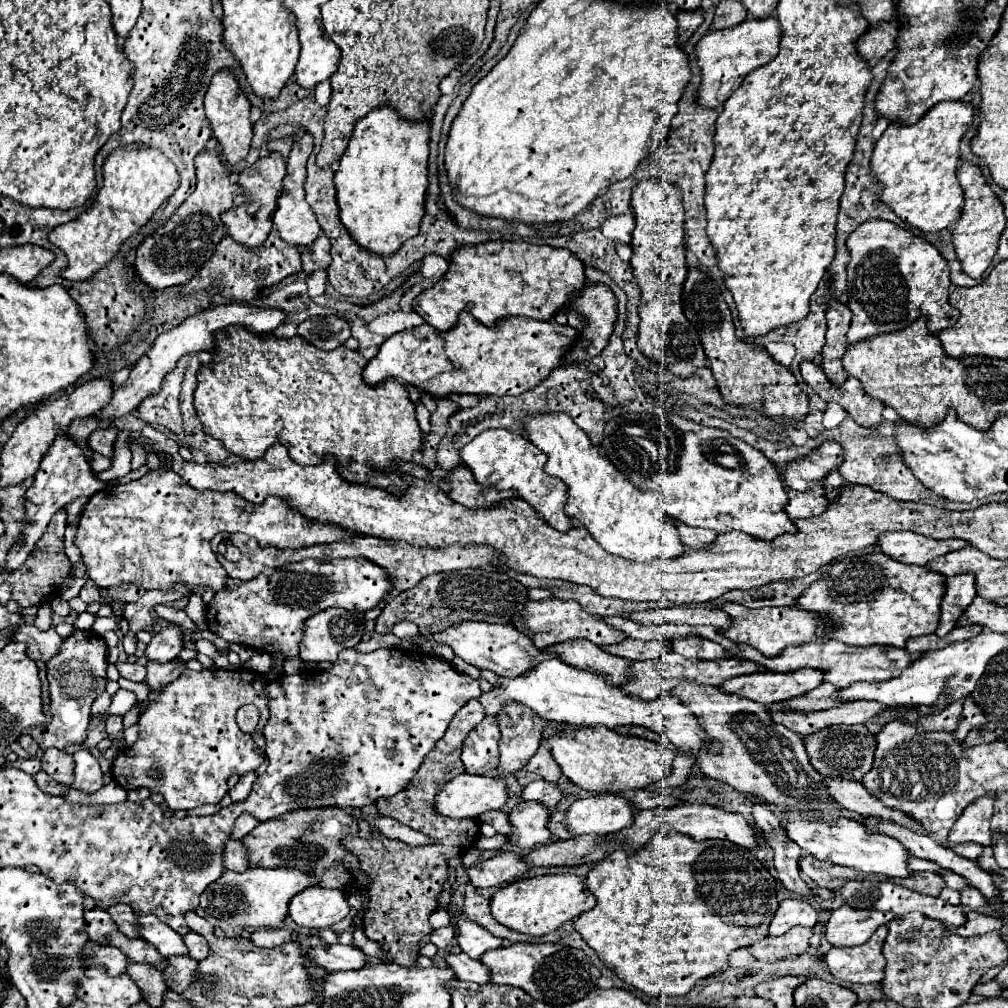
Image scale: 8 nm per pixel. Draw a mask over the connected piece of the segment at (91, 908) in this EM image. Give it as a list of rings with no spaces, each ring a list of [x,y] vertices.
[[[93,899],[85,901],[85,929],[89,933],[89,939],[97,943],[107,943],[107,935],[111,931],[117,931],[111,915],[99,905],[95,905]]]

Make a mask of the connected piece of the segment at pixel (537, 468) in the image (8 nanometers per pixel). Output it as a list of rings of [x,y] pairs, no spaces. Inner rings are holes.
[[[487,429],[461,449],[461,459],[473,471],[477,483],[481,483],[483,487],[515,489],[527,503],[531,503],[537,509],[537,513],[541,513],[541,517],[551,527],[567,531],[575,525],[575,519],[571,519],[563,511],[568,487],[557,477],[545,473],[543,467],[547,463],[547,455],[523,435],[507,429]]]

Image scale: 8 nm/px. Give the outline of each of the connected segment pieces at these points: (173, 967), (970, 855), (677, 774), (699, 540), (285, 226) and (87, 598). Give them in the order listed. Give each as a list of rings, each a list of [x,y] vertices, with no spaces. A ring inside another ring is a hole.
[[[177,955],[169,959],[169,965],[165,969],[165,979],[169,989],[175,993],[183,993],[189,985],[191,979],[195,979],[195,967],[199,965],[197,959],[191,959],[187,955]]]
[[[947,841],[947,845],[945,845],[947,849],[953,849],[957,855],[963,855],[963,857],[967,857],[967,859],[971,859],[971,861],[975,861],[977,863],[977,857],[981,855],[981,851],[983,851],[983,847],[979,847],[979,843],[975,845],[975,843],[961,843],[961,845],[951,845],[949,841]]]
[[[677,751],[675,759],[673,759],[673,773],[665,779],[665,787],[681,785],[689,777],[693,765],[695,765],[695,759],[691,755],[681,755],[681,751]]]
[[[675,523],[675,525],[677,525],[677,531],[679,531],[679,535],[681,535],[681,541],[683,541],[687,547],[709,547],[709,545],[717,539],[717,533],[715,533],[715,531],[687,527],[685,523]]]
[[[305,133],[301,139],[297,139],[297,141],[293,143],[291,155],[289,155],[289,159],[287,159],[287,175],[285,175],[285,179],[283,179],[283,193],[281,193],[279,201],[277,201],[277,211],[273,213],[273,225],[277,227],[279,237],[281,237],[285,243],[289,243],[289,245],[293,245],[293,247],[299,247],[299,249],[311,245],[311,243],[319,237],[319,233],[321,233],[321,227],[319,227],[319,223],[317,223],[317,219],[315,219],[315,213],[313,213],[311,207],[307,205],[307,201],[305,201],[305,191],[303,191],[303,183],[305,183],[305,177],[307,177],[307,173],[305,173],[305,163],[307,163],[307,159],[309,159],[311,151],[313,151],[313,135],[311,135],[311,133]]]
[[[86,574],[85,585],[82,588],[79,597],[87,605],[93,602],[99,602],[100,600],[100,588],[91,580],[91,578]]]

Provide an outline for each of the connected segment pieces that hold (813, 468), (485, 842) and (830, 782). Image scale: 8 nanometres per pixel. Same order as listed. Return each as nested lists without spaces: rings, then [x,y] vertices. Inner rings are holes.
[[[827,441],[811,455],[789,463],[783,469],[781,477],[787,487],[797,491],[809,491],[811,485],[821,483],[831,471],[837,471],[839,463],[843,463],[843,449],[839,447],[839,443]]]
[[[497,833],[495,837],[479,837],[477,847],[479,847],[479,849],[501,849],[505,841],[507,841],[507,837]]]
[[[825,779],[825,783],[831,789],[831,797],[849,811],[859,813],[863,817],[875,815],[879,819],[891,819],[891,823],[905,823],[905,827],[911,827],[911,831],[919,831],[919,835],[925,833],[923,827],[919,827],[919,823],[915,823],[913,819],[907,819],[903,811],[895,811],[893,807],[883,807],[861,783],[841,781],[841,779]]]

